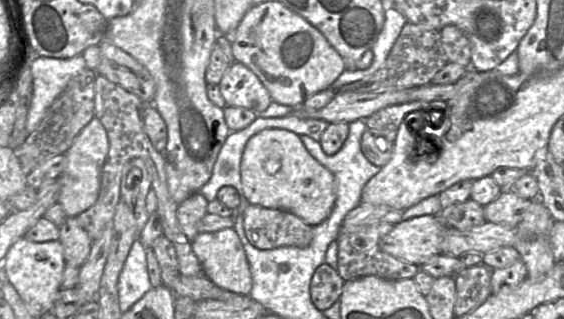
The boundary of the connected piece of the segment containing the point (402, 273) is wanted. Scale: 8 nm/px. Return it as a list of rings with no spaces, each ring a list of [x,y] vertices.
[[[379,222],[352,233],[339,234],[337,238],[337,271],[344,282],[365,276],[376,276],[387,280],[413,279],[419,267],[397,259],[380,249],[381,239],[388,234],[394,225]]]

